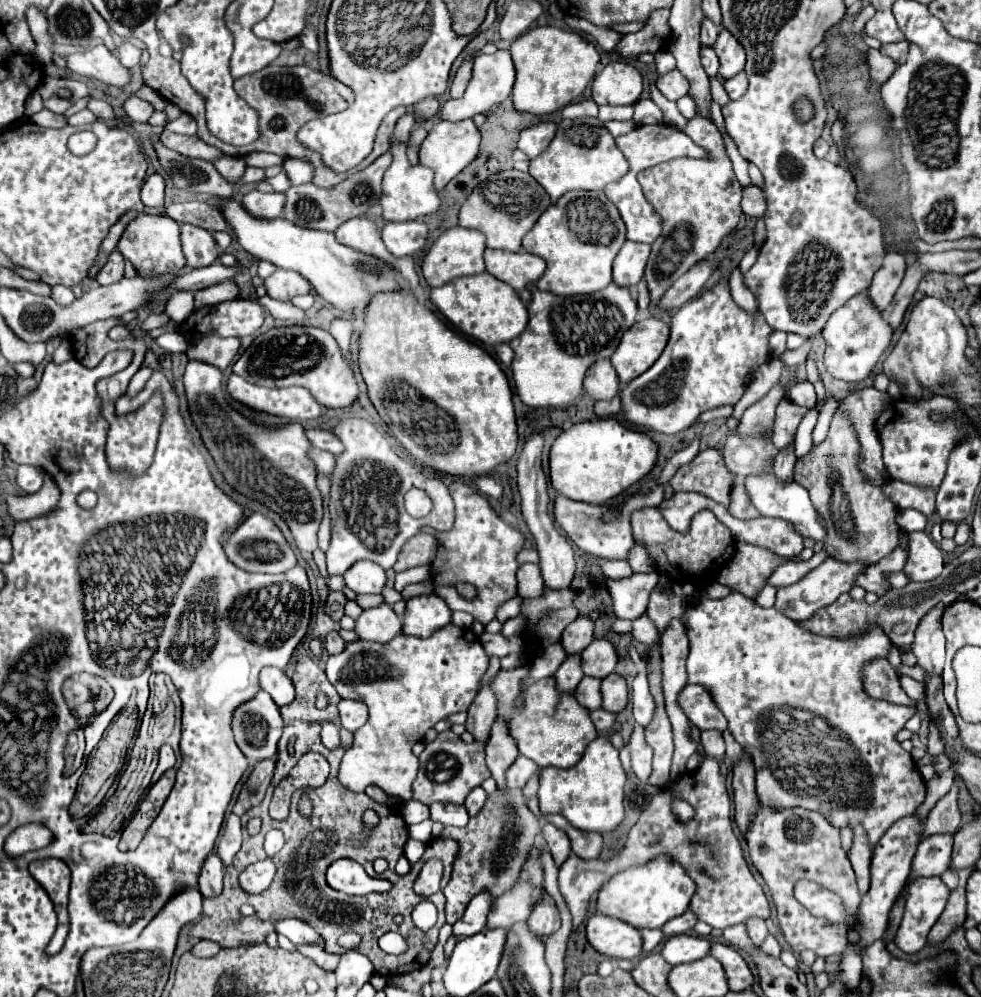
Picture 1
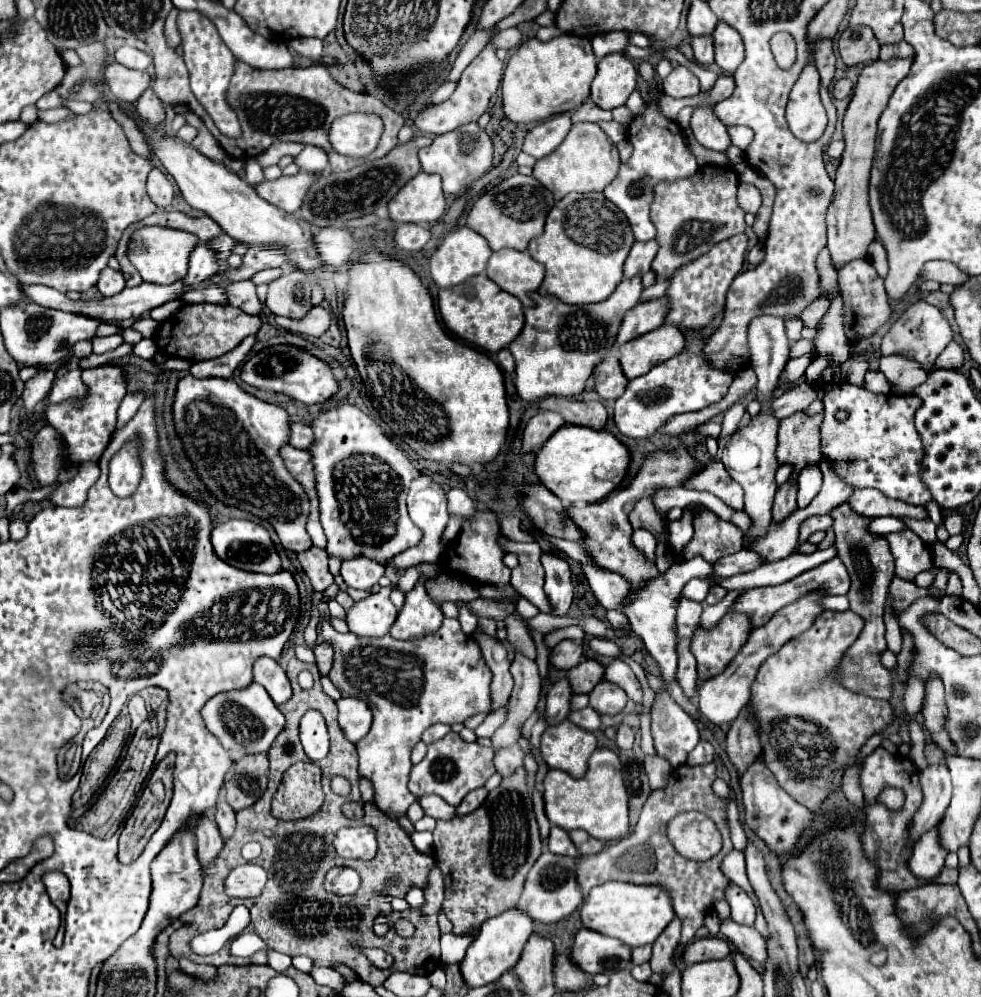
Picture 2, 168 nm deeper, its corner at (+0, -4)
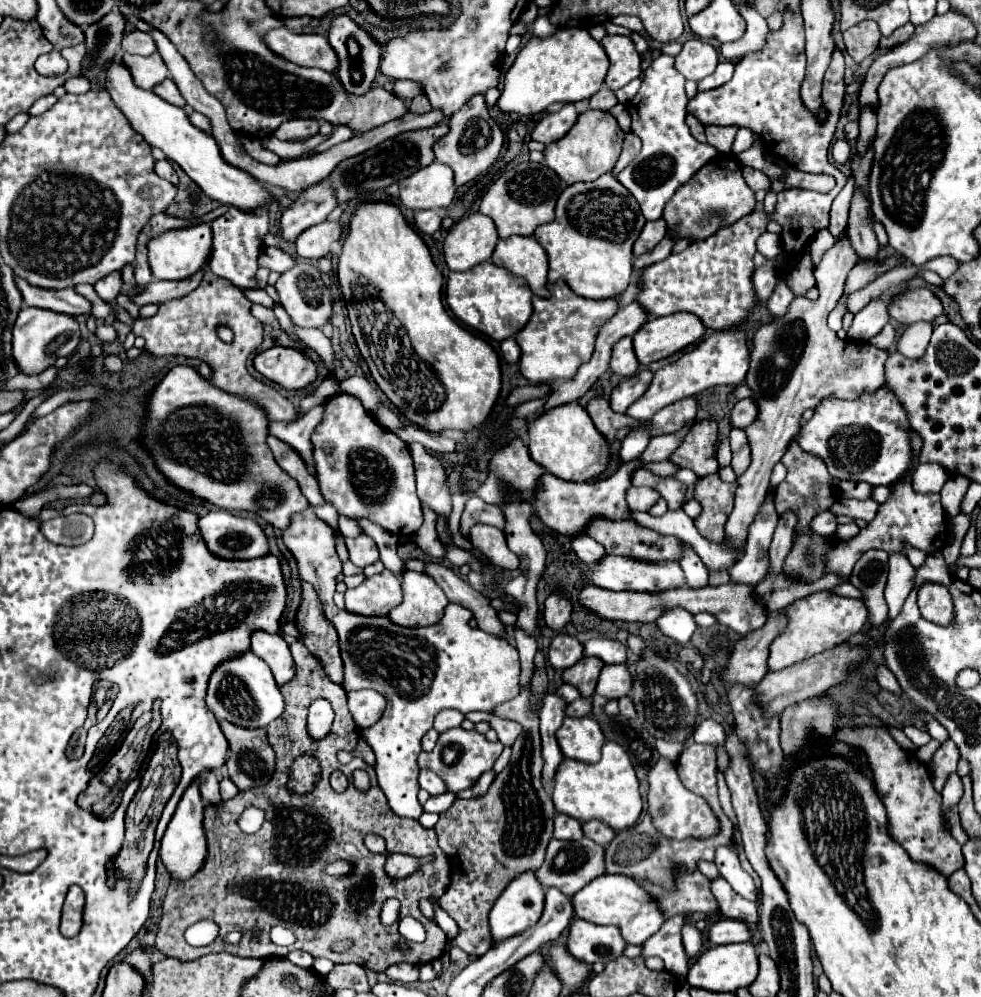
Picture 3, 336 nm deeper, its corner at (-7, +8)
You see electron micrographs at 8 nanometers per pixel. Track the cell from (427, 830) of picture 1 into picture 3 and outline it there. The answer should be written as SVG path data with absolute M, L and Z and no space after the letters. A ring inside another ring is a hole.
M445 792L445 794L439 794L439 796L431 796L431 798L425 802L423 808L425 808L425 812L437 812L437 814L441 814L441 812L445 812L445 810L451 808L453 800L455 800L455 794Z

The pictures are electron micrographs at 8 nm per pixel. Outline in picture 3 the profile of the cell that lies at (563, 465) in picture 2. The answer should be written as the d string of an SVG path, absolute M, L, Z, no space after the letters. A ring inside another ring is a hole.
M575 402L567 406L555 406L555 410L541 412L535 420L529 422L527 434L529 434L527 448L531 458L561 480L587 482L591 478L597 478L607 468L609 444L595 430L585 408Z

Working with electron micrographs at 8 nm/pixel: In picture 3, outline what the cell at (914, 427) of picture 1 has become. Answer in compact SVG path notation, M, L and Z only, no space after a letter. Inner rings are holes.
M883 386L853 402L825 400L815 408L815 416L803 424L795 442L805 452L821 458L835 480L863 480L871 486L891 486L911 468L911 440L907 430L909 420L903 406Z

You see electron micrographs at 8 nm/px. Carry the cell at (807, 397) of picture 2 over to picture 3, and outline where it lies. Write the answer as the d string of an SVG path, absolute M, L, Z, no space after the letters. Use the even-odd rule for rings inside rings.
M745 398L733 406L729 414L729 424L731 428L747 428L755 418L757 418L757 406L751 398Z

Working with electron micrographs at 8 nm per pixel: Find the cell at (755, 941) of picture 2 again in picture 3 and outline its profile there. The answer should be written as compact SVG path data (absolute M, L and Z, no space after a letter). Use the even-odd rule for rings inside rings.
M721 876L713 878L709 884L711 884L711 892L719 904L719 910L725 918L741 920L747 924L755 924L759 920L755 902L747 902L745 898L739 898L739 894L735 894L735 890L731 890L729 882L725 882Z

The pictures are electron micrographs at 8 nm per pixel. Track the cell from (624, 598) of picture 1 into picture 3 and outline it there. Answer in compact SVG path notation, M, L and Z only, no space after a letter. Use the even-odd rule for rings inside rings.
M575 534L569 538L573 552L579 556L579 560L583 560L585 564L595 564L605 556L603 546L599 546L593 538L589 538L587 534Z

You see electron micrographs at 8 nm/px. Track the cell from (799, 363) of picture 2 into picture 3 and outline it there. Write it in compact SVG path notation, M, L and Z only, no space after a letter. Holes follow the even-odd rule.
M843 294L841 298L839 298L839 306L835 308L835 310L831 310L831 314L829 314L829 328L831 330L839 330L841 328L841 320L843 320L843 316L845 316L845 312L847 312L847 294Z

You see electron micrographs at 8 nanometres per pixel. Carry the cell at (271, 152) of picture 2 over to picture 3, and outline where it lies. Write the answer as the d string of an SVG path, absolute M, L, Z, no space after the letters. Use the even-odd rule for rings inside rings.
M293 118L293 120L287 120L283 122L283 126L279 126L275 130L277 138L279 140L293 140L293 138L309 138L309 136L315 136L319 132L319 127L322 124L313 118Z

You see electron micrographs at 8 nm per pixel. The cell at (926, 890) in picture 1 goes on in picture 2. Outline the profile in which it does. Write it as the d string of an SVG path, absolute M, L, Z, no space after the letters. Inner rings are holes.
M932 828L930 832L924 834L924 838L916 842L916 848L912 850L912 856L908 862L910 872L920 880L936 880L944 868L946 852L940 850L936 830L938 828Z

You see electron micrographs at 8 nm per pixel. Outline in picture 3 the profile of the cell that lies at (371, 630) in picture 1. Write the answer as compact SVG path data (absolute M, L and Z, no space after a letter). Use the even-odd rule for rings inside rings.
M383 570L365 578L357 588L349 588L345 592L345 608L363 616L387 616L401 598L401 580L391 570Z

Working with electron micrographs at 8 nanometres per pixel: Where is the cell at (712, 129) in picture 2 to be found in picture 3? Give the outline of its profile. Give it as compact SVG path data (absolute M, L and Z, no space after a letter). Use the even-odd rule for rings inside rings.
M705 126L705 134L707 134L707 142L711 146L715 146L715 150L719 154L733 154L731 146L737 134L737 126L727 126L727 128L719 128L719 126Z

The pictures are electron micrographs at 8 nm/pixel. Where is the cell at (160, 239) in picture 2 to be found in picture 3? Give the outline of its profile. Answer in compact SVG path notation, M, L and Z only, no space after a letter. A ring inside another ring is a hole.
M199 224L199 226L191 226L191 228L179 228L179 230L163 232L161 236L153 238L147 248L149 248L149 266L151 266L153 276L157 280L185 280L207 266L207 258L211 256L211 226Z

